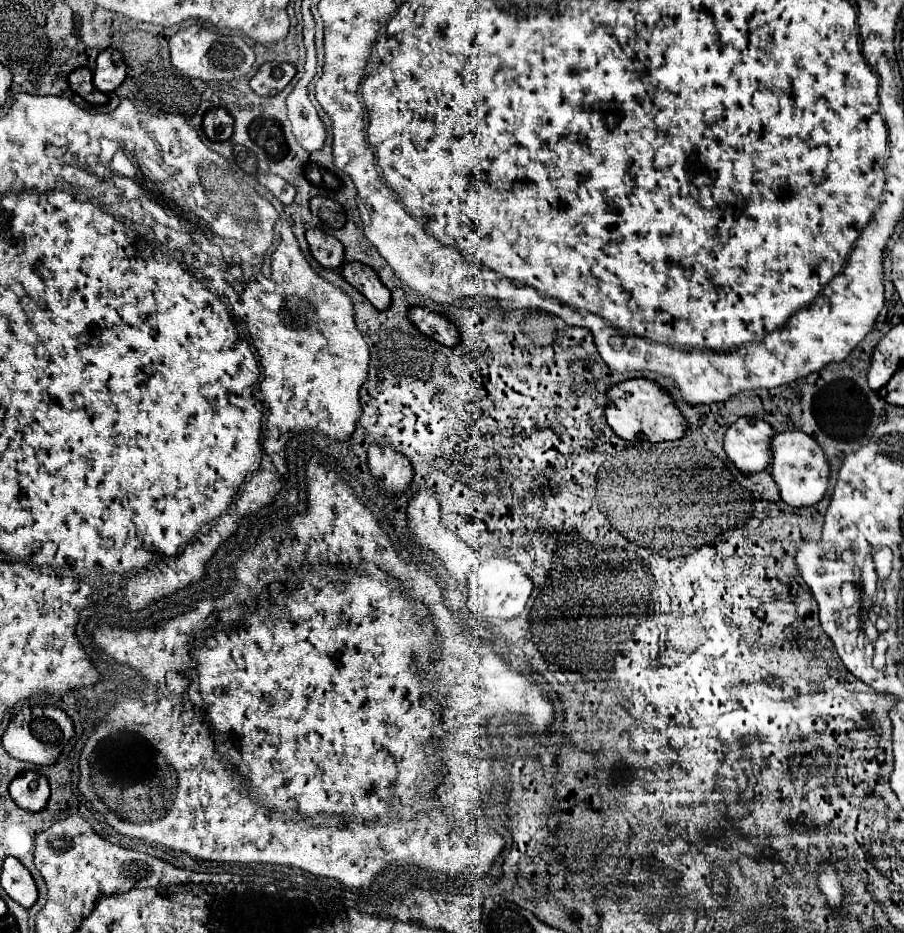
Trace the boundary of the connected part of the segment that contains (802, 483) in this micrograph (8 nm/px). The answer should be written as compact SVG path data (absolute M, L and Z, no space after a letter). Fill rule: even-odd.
M801 431L777 433L773 439L771 475L781 489L781 499L793 507L809 507L823 499L829 485L829 459L817 441Z

